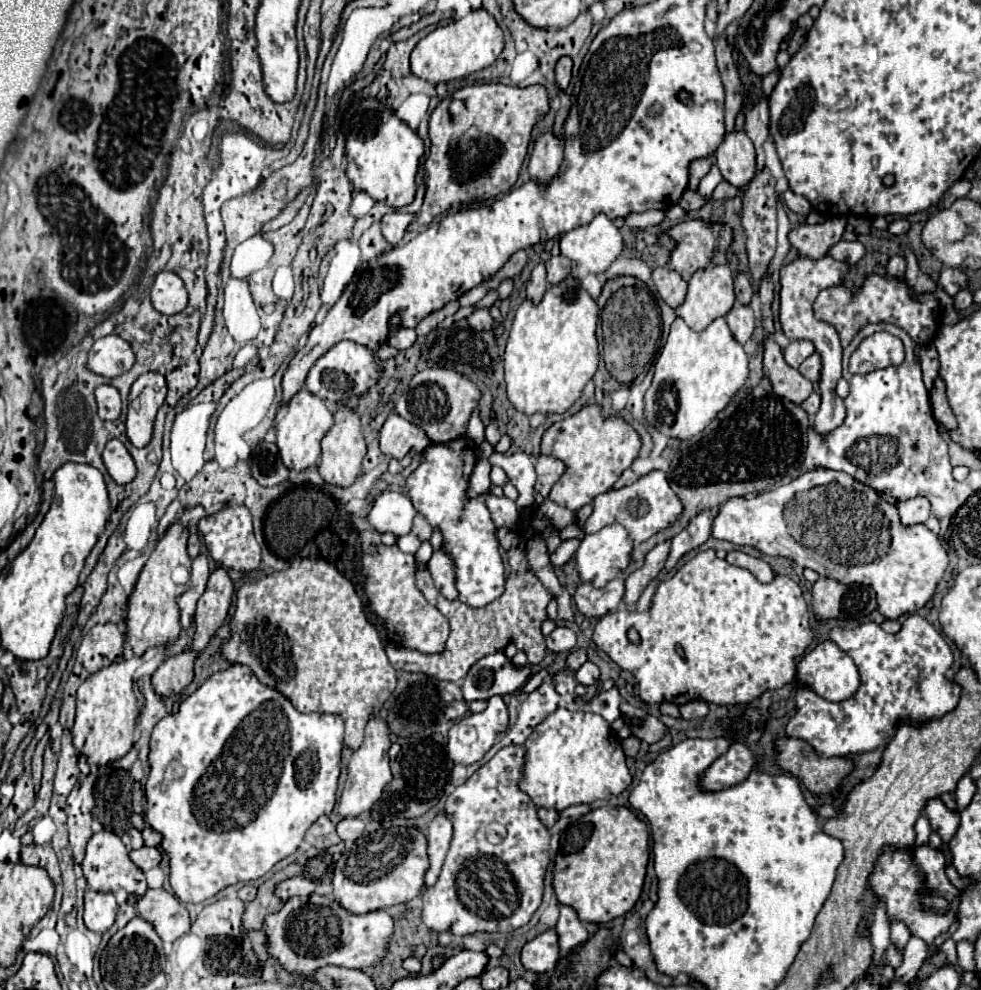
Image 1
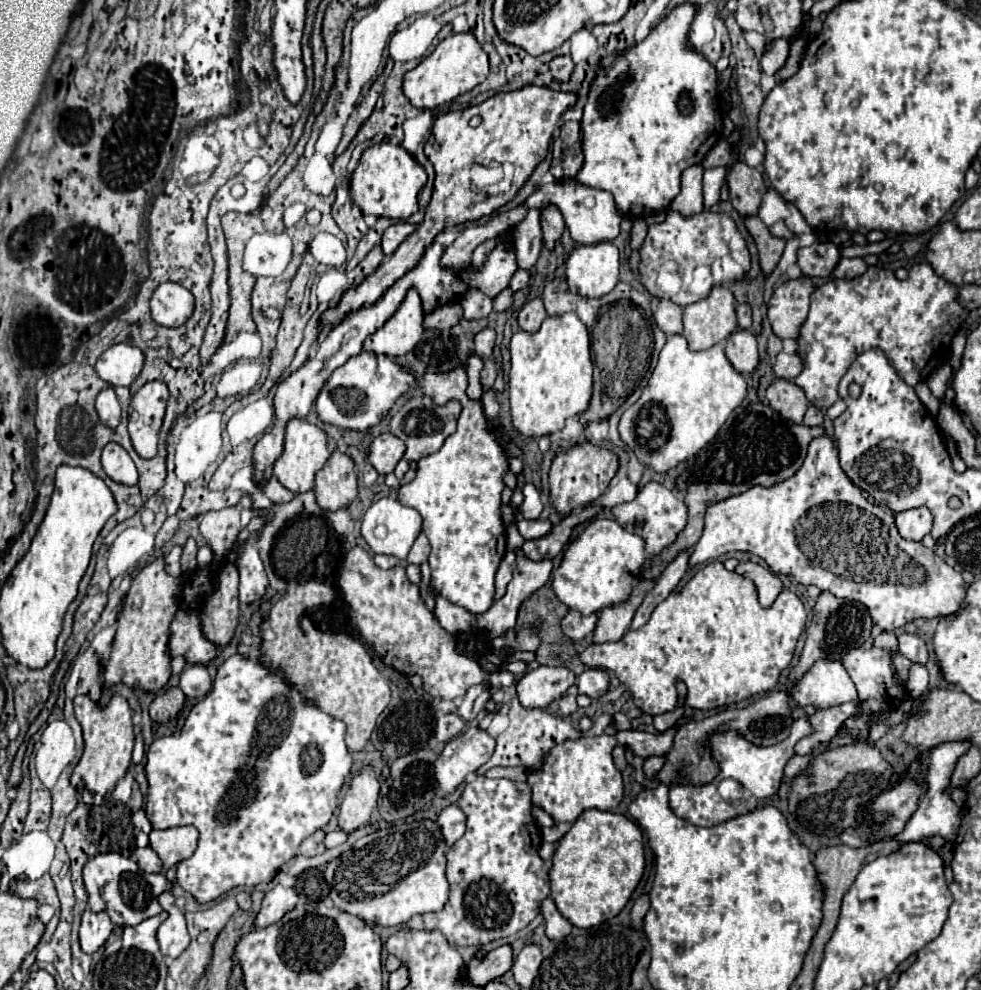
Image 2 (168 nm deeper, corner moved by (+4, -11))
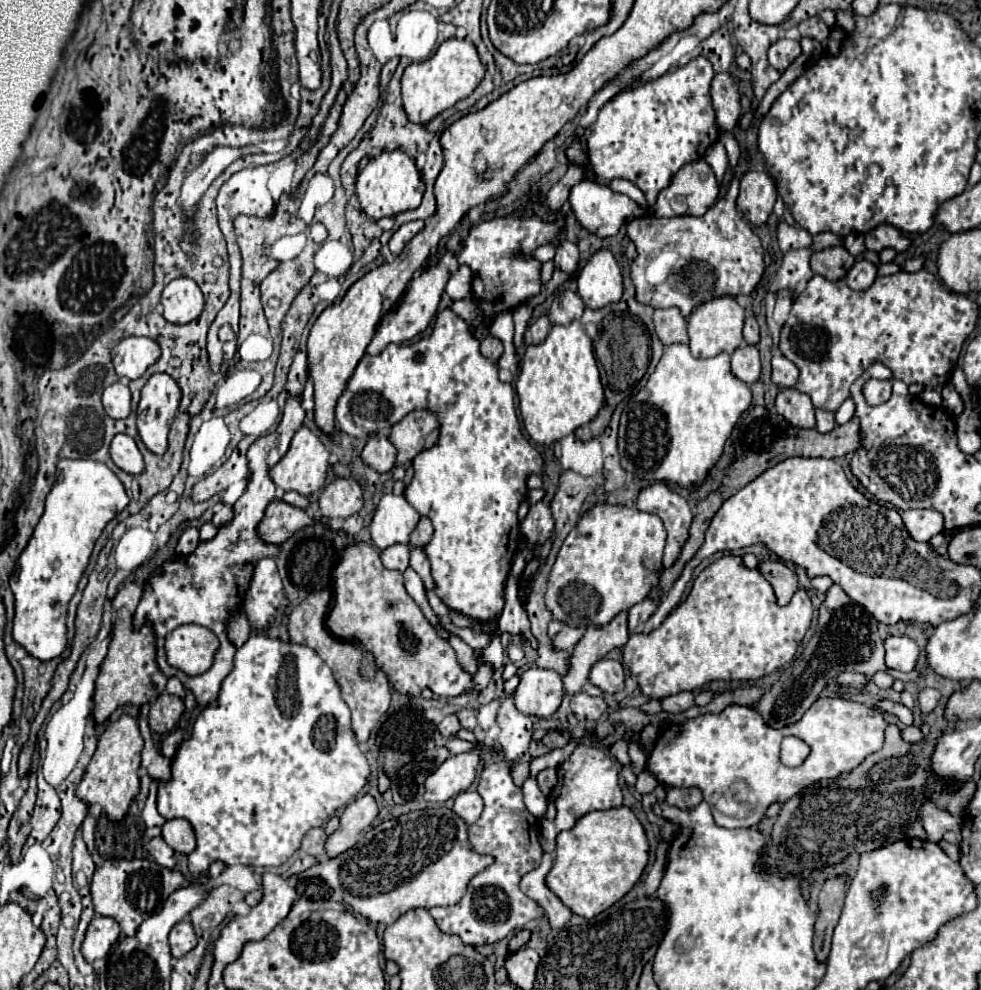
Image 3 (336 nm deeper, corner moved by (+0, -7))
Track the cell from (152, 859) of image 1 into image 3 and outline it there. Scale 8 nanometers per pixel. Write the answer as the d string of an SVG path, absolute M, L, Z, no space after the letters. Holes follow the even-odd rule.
M162 836L158 838L152 838L148 844L146 844L146 850L150 852L150 856L164 868L174 868L176 864L176 858L174 858L174 850L164 842Z

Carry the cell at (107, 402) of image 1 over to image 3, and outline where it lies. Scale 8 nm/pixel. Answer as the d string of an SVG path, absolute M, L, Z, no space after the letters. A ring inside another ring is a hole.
M114 382L112 386L108 386L102 394L102 404L104 410L110 418L126 418L130 414L130 390L124 382Z

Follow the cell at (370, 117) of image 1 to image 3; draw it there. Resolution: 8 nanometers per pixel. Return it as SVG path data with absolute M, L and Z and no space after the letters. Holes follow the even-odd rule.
M384 150L380 156L368 160L368 164L360 170L356 180L356 196L362 210L380 220L384 216L396 216L406 210L416 210L420 206L426 184L422 182L422 174L416 168L414 160L402 150Z

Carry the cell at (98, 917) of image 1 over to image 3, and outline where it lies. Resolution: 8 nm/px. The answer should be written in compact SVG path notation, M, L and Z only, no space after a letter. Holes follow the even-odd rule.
M96 916L88 930L86 930L86 938L82 942L82 954L88 962L94 962L96 958L102 958L108 954L110 946L118 940L120 936L120 926L118 922L114 922L114 918L106 918L106 916Z

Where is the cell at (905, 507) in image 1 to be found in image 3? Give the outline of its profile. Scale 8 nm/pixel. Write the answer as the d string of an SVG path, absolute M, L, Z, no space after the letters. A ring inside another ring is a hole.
M906 510L902 512L902 520L910 536L918 542L928 542L944 530L944 518L938 510Z

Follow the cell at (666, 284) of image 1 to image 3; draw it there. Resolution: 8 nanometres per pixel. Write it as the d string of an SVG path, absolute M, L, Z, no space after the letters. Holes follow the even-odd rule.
M656 308L654 324L656 324L656 334L664 346L670 346L674 342L688 344L686 318L680 314L678 308Z

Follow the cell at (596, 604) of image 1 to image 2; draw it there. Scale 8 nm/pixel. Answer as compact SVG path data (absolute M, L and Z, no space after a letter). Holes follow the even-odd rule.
M570 610L562 618L562 632L572 640L582 640L588 634L592 634L596 620L598 620L598 614L590 614L590 618L582 618L580 614L574 614L574 610Z

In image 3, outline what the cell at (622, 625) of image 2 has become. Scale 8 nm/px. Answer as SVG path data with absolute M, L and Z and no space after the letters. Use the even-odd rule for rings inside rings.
M628 612L614 616L614 622L606 626L590 626L582 640L576 644L570 658L570 672L564 676L564 690L574 694L580 692L588 682L590 668L606 656L612 648L628 642Z

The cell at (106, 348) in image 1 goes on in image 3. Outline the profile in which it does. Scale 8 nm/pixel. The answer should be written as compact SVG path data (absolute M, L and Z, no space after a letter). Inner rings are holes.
M122 338L114 352L112 352L112 362L114 370L120 378L140 378L148 366L152 366L160 358L160 346L152 338Z

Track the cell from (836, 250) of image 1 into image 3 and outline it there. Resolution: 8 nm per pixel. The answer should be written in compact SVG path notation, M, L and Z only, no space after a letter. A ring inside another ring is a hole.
M870 260L856 262L844 276L844 282L854 290L866 290L876 278L876 266Z

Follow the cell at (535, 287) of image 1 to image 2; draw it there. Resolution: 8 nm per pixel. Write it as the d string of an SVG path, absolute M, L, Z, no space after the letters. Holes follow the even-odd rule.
M534 298L530 300L518 314L518 324L520 324L520 330L524 332L538 332L544 318L546 318L546 308L542 304L540 298Z

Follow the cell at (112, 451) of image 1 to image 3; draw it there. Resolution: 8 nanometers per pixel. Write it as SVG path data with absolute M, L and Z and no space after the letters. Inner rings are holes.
M116 434L114 436L114 440L110 444L110 456L120 470L124 470L132 476L138 476L144 470L142 454L140 454L136 442L126 434Z

